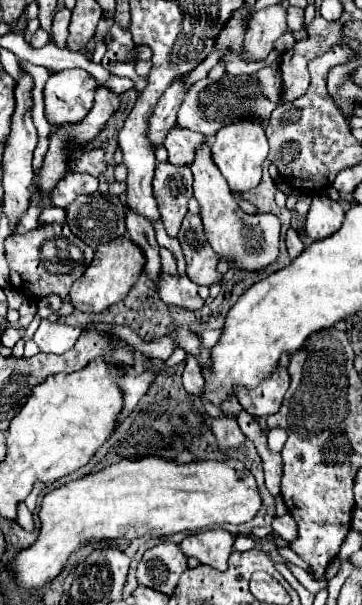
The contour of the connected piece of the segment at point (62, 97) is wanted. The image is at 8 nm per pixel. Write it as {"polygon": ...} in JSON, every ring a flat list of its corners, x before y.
{"polygon":[[81,68,53,72,43,90,47,122,53,128,81,122,93,106,95,90,97,80]]}

